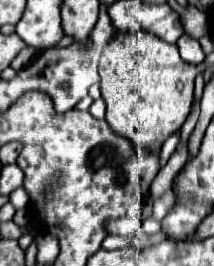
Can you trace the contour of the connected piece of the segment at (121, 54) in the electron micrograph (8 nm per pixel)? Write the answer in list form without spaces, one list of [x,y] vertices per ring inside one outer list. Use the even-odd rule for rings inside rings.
[[[116,31],[100,57],[100,91],[106,101],[106,121],[114,131],[120,131],[118,135],[130,137],[138,151],[158,149],[186,121],[198,73],[196,65],[180,57],[176,43],[166,43],[148,31]]]

